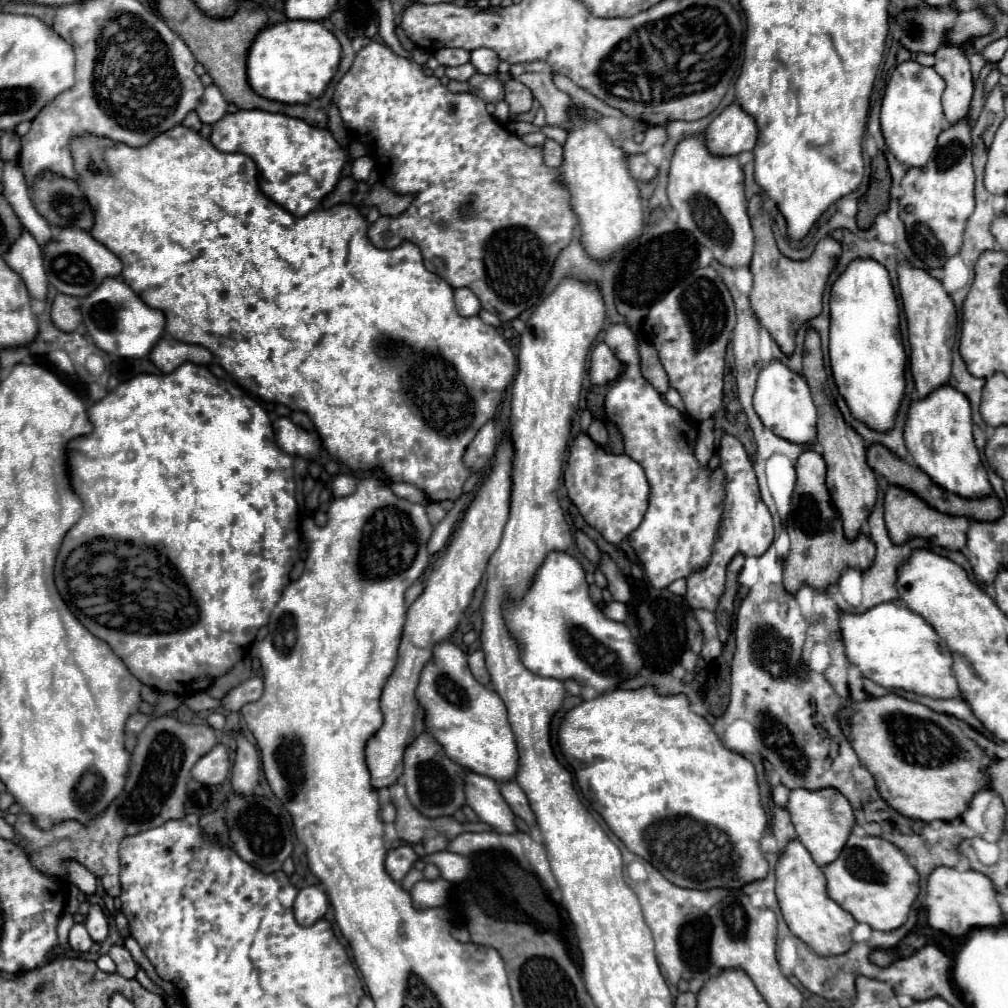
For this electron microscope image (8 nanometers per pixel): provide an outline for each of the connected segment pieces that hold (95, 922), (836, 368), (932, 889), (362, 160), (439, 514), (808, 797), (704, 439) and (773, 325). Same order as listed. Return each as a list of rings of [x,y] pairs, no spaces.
[[[91,905],[89,907],[89,915],[85,919],[85,927],[87,927],[87,931],[89,931],[93,941],[101,943],[107,937],[109,927],[107,927],[107,917],[105,917],[101,905]]]
[[[871,257],[853,259],[831,287],[829,359],[835,385],[851,413],[871,429],[889,431],[905,389],[899,307],[887,269]]]
[[[935,867],[927,879],[927,921],[933,929],[949,935],[965,935],[977,927],[997,927],[1003,923],[1003,913],[995,901],[993,883],[977,871],[957,871],[953,867]]]
[[[359,157],[351,165],[351,175],[355,181],[367,181],[371,171],[373,171],[373,159],[371,157]]]
[[[429,503],[429,505],[427,505],[427,513],[429,513],[429,521],[431,521],[433,525],[441,523],[441,521],[447,517],[447,511],[445,511],[439,503]]]
[[[801,787],[791,789],[787,811],[795,825],[797,839],[807,847],[807,851],[811,853],[813,861],[819,867],[837,859],[837,853],[841,853],[841,849],[855,825],[855,817],[853,817],[853,809],[851,809],[849,801],[837,789],[831,789],[831,787],[817,789],[817,791],[809,791],[809,789],[801,789]]]
[[[707,419],[701,423],[699,427],[699,437],[697,437],[697,445],[695,445],[695,457],[699,461],[699,465],[707,465],[711,455],[715,453],[715,435],[713,435],[713,421]]]
[[[753,195],[749,199],[749,219],[755,233],[755,253],[751,261],[751,273],[753,273],[753,289],[751,289],[751,305],[755,317],[761,321],[761,325],[771,333],[771,337],[777,341],[781,351],[785,355],[791,355],[795,349],[795,333],[801,323],[809,321],[811,317],[821,313],[821,299],[823,289],[827,283],[827,277],[831,269],[835,267],[835,261],[841,253],[839,241],[833,237],[823,237],[809,259],[795,261],[785,257],[775,243],[773,231],[771,231],[771,215],[761,207],[761,197]]]

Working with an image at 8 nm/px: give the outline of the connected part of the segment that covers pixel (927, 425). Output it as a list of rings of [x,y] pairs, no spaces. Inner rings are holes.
[[[941,385],[927,397],[909,405],[905,421],[905,445],[909,459],[937,485],[963,497],[981,497],[981,493],[991,493],[993,489],[973,443],[971,427],[971,405],[965,393],[953,389],[951,385]]]

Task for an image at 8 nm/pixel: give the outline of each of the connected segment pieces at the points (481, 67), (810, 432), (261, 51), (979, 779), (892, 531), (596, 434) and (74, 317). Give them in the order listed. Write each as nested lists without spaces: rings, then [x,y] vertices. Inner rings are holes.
[[[481,47],[471,51],[471,63],[479,73],[497,73],[497,65],[499,65],[499,57],[495,51]]]
[[[773,359],[769,365],[763,365],[763,369],[759,371],[757,389],[753,395],[753,407],[759,419],[763,421],[763,425],[771,429],[775,435],[793,443],[811,443],[815,439],[817,413],[807,381],[803,375],[795,373],[781,361]]]
[[[283,21],[259,31],[247,53],[247,79],[251,89],[281,103],[309,103],[317,99],[333,79],[341,57],[341,45],[319,21]]]
[[[895,693],[883,697],[883,699],[865,699],[865,701],[853,701],[851,703],[851,715],[847,717],[847,727],[845,727],[845,733],[847,733],[847,739],[851,743],[851,747],[855,749],[861,765],[873,775],[875,779],[875,785],[877,785],[877,791],[879,795],[895,809],[899,811],[901,815],[905,817],[911,817],[911,819],[919,819],[919,821],[933,821],[933,819],[941,819],[941,821],[949,821],[953,817],[959,817],[967,807],[969,807],[969,801],[973,799],[973,795],[981,789],[987,787],[987,775],[983,773],[983,767],[985,767],[985,751],[973,741],[967,737],[967,733],[963,731],[961,723],[949,715],[943,715],[943,713],[937,713],[921,703],[913,703],[913,701],[907,701]]]
[[[889,485],[887,493],[885,493],[885,525],[889,529],[889,535],[897,543],[907,541],[909,537],[923,537],[923,539],[933,539],[939,547],[945,547],[951,551],[961,551],[965,547],[965,533],[969,529],[969,519],[965,519],[961,515],[939,513],[937,509],[933,509],[925,501],[921,501],[913,491],[903,489],[899,485]]]
[[[593,421],[593,423],[591,423],[589,435],[591,435],[591,439],[595,439],[599,445],[607,445],[607,441],[609,441],[609,433],[607,433],[607,429],[605,429],[605,425],[603,425],[601,421]]]
[[[59,293],[53,299],[53,305],[51,305],[51,321],[53,321],[53,325],[57,329],[61,329],[61,331],[67,331],[67,333],[75,331],[77,325],[81,323],[79,305],[81,305],[79,297],[69,297],[69,295]]]

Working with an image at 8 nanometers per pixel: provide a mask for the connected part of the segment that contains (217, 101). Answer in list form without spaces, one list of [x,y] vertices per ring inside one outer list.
[[[209,85],[209,87],[205,87],[205,93],[195,111],[203,123],[213,125],[227,113],[227,101],[223,99],[221,91],[215,85]]]

